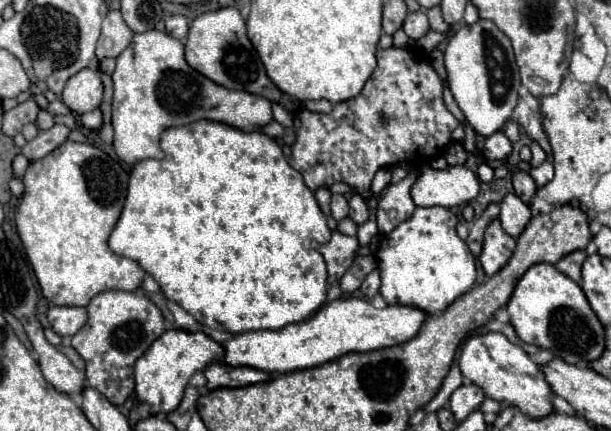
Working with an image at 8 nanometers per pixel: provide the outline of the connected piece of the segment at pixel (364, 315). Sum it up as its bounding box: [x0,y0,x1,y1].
[221,298,425,374]

